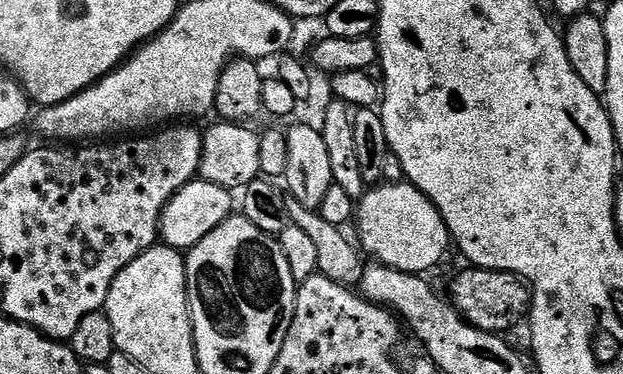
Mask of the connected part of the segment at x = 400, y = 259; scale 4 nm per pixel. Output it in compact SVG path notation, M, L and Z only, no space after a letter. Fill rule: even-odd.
M379 184L368 189L358 199L353 222L359 225L358 245L367 249L378 265L423 276L447 254L449 235L441 212L410 184Z

